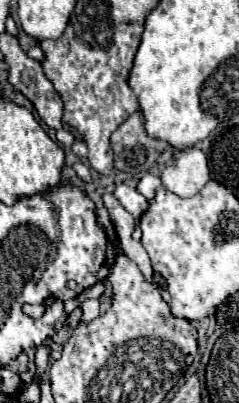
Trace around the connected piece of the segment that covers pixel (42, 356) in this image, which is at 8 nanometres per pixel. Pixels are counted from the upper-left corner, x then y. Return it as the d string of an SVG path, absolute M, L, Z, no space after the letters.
M40 346L38 352L36 352L36 370L38 370L36 380L40 380L40 374L48 368L48 354L50 354L48 346Z

